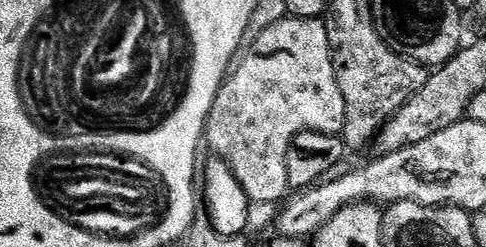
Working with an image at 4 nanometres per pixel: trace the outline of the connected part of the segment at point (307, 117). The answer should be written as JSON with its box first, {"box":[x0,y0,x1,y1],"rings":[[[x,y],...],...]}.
{"box":[206,16,346,204],"rings":[[[285,16],[282,20],[268,23],[267,28],[259,31],[255,38],[256,43],[253,44],[252,51],[231,67],[230,73],[216,94],[214,104],[208,113],[206,146],[213,150],[211,153],[215,157],[228,165],[230,172],[234,172],[246,196],[254,204],[280,204],[290,194],[286,180],[286,152],[294,136],[307,130],[343,135],[346,100],[342,100],[342,92],[336,83],[330,40],[321,19]]]}

